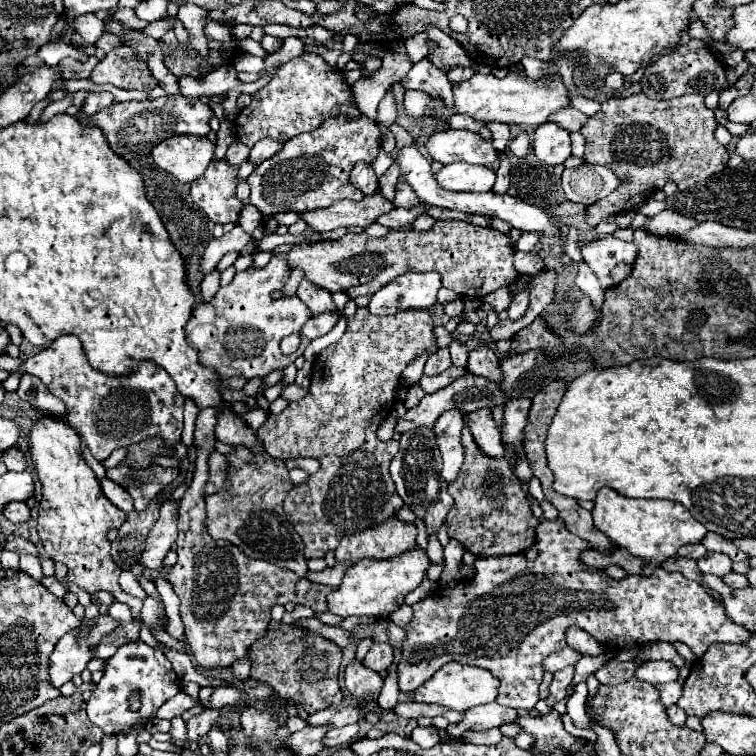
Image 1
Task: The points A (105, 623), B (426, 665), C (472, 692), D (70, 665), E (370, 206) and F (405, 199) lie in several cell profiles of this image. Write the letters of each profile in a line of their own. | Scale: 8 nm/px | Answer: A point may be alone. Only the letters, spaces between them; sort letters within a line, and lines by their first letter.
A D
B
C
E
F

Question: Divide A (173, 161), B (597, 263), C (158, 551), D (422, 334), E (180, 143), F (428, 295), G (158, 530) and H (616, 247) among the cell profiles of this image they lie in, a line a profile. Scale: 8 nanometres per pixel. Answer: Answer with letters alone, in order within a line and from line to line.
A E
B H
C G
D
F

